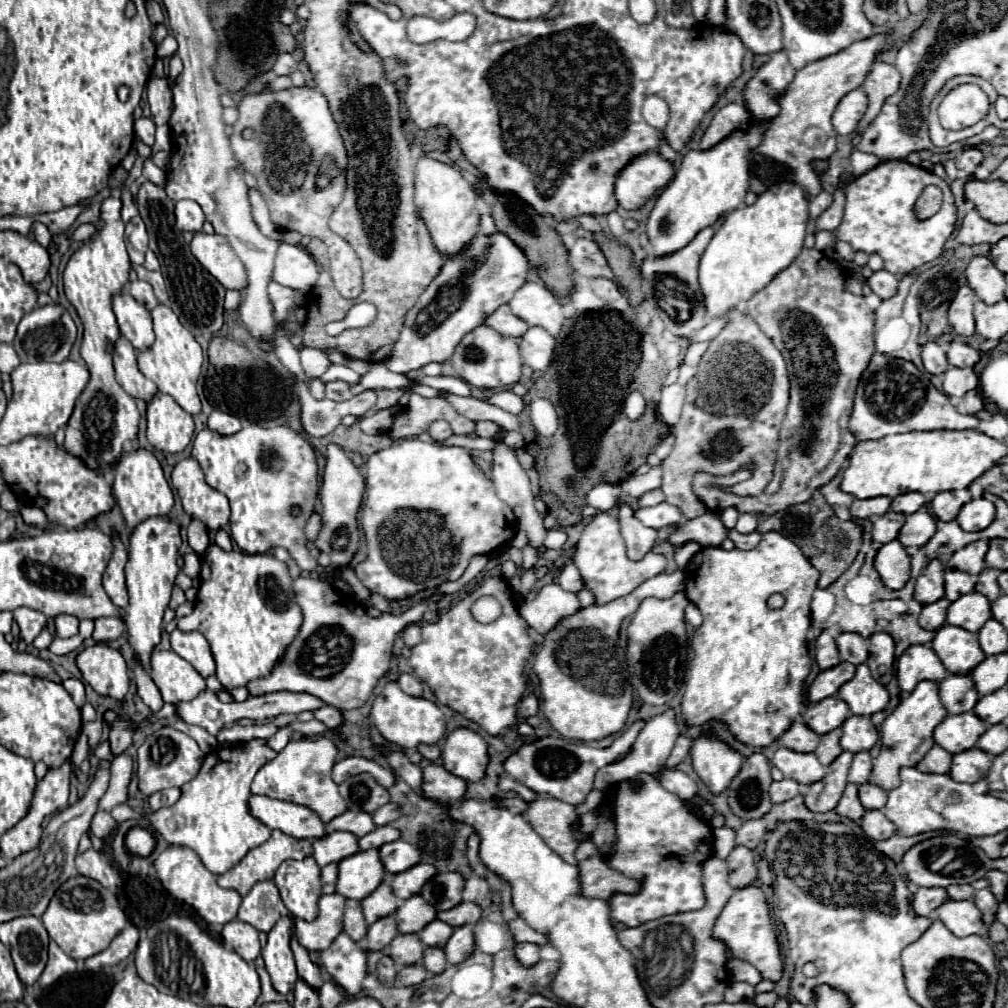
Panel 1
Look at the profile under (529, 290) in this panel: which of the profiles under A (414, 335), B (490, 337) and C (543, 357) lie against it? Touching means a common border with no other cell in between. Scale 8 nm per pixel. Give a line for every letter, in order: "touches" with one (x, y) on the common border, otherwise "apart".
A: touches (515, 292)
B: apart
C: touches (542, 327)

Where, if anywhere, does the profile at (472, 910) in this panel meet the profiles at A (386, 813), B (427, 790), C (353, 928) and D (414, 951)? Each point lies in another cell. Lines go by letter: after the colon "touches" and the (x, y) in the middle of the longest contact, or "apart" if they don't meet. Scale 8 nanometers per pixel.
A: apart
B: apart
C: apart
D: apart

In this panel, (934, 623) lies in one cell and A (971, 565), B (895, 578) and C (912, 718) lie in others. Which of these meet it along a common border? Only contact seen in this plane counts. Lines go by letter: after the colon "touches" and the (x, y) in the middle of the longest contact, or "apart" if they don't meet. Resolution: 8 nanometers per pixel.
A: apart
B: apart
C: apart

